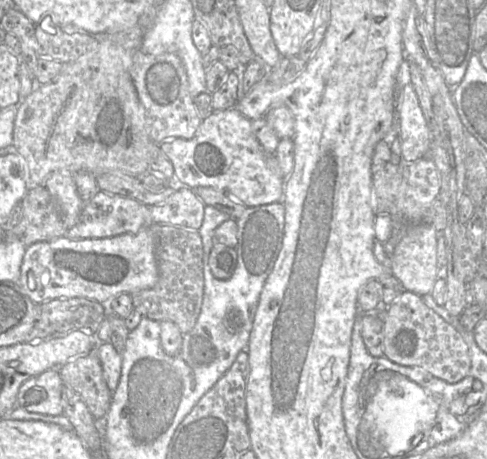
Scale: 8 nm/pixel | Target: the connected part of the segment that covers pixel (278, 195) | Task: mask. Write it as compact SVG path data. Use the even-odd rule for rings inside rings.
M236 107L214 110L203 119L194 137L161 142L160 148L173 164L175 175L189 187L210 186L246 207L282 200L285 178L275 154L264 151L251 129L251 120Z

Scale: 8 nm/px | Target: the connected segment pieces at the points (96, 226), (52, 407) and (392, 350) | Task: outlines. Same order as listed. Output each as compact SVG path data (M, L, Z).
M99 191L86 202L78 223L69 228L66 237L71 239L114 237L124 233L138 233L144 226L150 225L150 206L134 198Z
M59 369L46 370L20 386L16 406L31 413L63 415L62 387Z
M403 291L382 314L384 357L401 366L418 366L448 383L465 378L471 367L468 346L461 334L429 308L421 296Z

